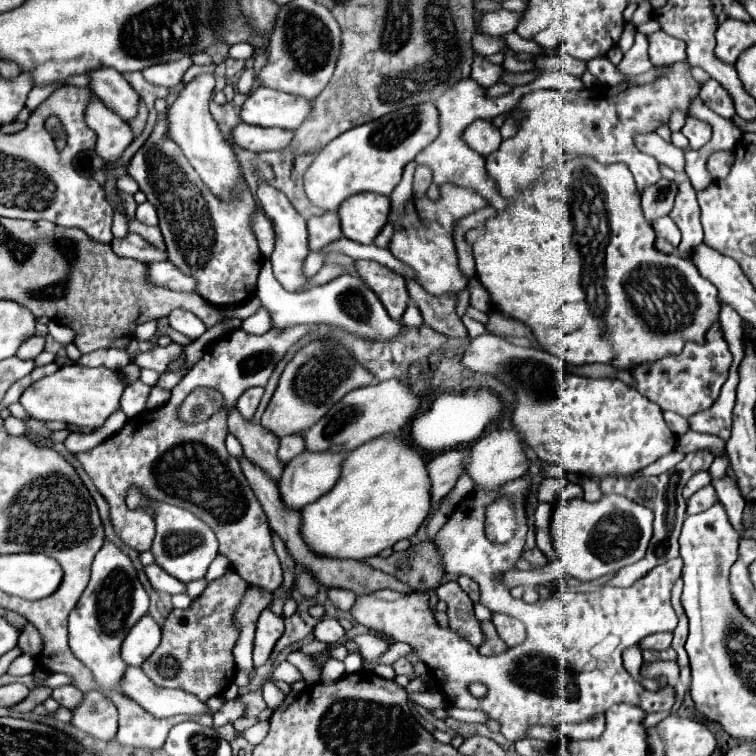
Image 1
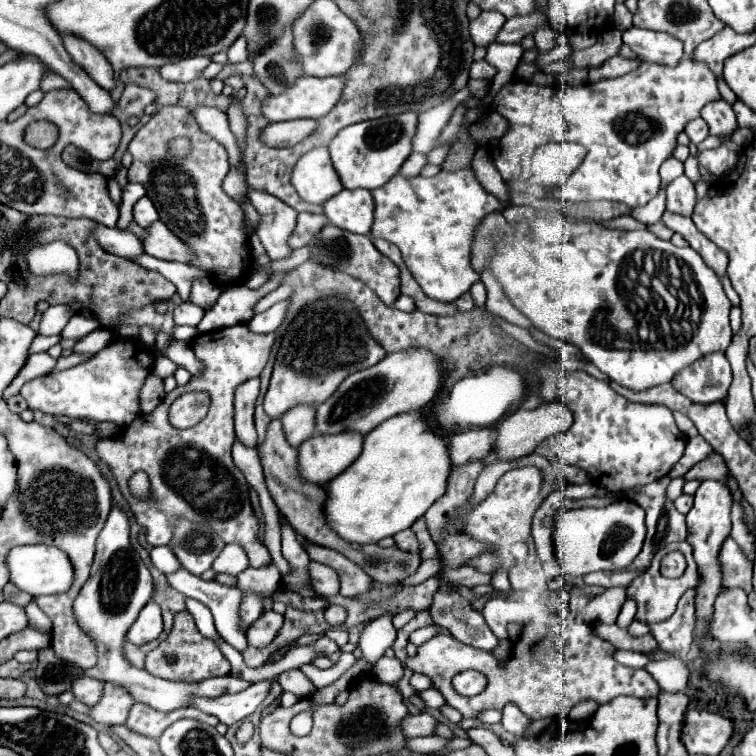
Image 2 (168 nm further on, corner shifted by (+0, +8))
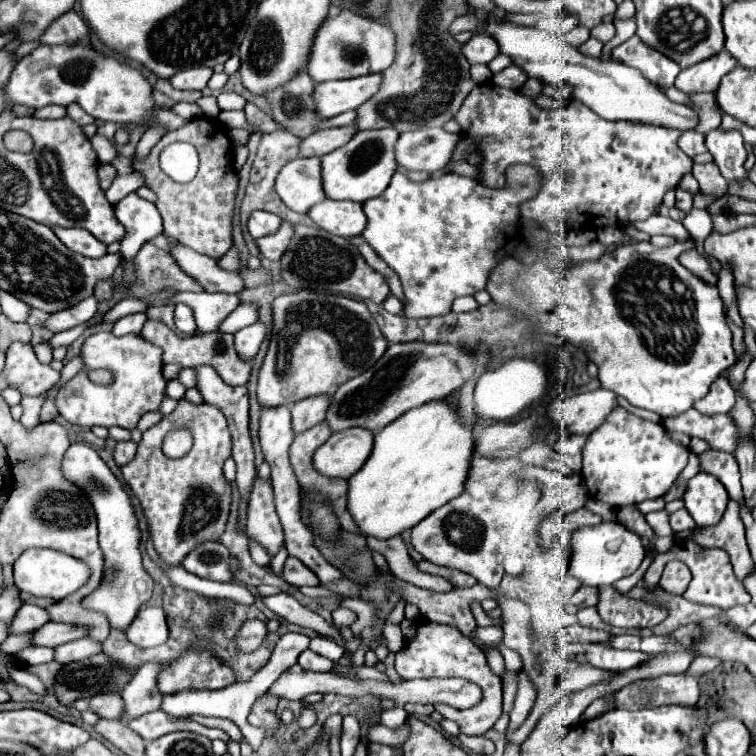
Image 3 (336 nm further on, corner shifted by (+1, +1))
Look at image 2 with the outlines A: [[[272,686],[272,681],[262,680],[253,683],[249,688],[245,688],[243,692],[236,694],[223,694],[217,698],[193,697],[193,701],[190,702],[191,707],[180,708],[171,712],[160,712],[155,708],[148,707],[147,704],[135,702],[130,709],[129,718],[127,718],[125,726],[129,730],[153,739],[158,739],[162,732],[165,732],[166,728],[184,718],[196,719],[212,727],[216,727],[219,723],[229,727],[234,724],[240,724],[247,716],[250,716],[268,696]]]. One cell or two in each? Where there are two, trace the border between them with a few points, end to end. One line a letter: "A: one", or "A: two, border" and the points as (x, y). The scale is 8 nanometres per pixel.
A: two, border (191, 707), (197, 707), (201, 711), (210, 713), (219, 722)

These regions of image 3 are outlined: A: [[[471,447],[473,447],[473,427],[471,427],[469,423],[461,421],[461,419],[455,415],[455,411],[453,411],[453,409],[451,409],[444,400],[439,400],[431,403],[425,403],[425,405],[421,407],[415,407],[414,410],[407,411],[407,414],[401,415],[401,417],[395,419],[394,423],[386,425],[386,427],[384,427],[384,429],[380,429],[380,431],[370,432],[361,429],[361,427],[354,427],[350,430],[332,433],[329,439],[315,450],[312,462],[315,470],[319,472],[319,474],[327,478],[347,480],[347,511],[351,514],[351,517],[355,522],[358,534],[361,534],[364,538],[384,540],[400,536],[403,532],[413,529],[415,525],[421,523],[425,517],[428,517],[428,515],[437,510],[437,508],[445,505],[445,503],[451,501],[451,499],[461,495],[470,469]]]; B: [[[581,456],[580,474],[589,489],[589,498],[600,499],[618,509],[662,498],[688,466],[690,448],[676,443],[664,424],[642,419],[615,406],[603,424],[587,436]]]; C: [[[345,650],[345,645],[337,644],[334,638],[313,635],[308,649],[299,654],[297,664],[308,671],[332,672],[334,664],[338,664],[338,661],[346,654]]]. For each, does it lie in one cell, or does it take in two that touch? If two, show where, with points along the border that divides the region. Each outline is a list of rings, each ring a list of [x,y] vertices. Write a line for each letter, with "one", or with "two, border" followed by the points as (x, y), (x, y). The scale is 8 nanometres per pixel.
A: two, border (374, 432), (371, 450), (367, 458), (347, 480)
B: one
C: two, border (308, 649), (310, 648), (314, 652), (327, 656), (334, 663)

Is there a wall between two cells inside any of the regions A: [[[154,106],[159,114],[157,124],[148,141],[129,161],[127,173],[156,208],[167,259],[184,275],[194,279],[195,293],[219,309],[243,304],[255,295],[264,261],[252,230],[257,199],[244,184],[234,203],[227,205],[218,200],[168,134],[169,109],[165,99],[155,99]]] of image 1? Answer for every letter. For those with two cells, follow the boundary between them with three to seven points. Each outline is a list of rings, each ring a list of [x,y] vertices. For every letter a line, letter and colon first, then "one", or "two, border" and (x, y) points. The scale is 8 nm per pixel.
A: one

